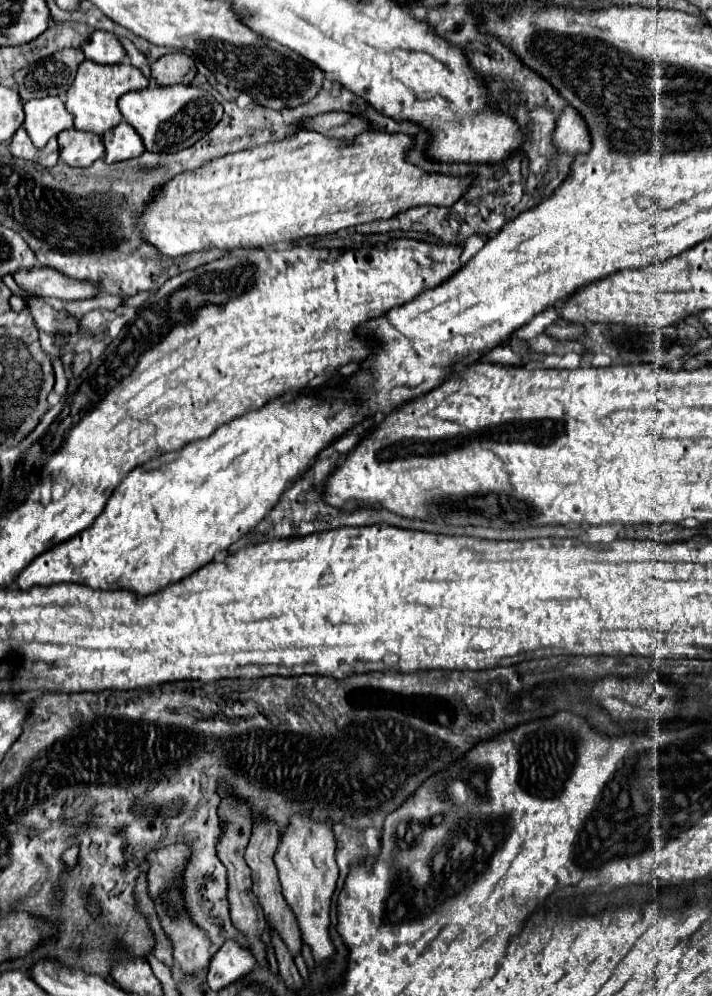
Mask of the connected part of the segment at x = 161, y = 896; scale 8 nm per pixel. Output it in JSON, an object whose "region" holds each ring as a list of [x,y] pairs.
{"region":[[[170,845],[170,847],[164,847],[160,851],[152,851],[148,855],[148,861],[152,861],[150,871],[148,871],[148,891],[150,891],[150,897],[152,897],[154,907],[158,911],[158,917],[162,921],[162,927],[168,933],[170,943],[174,947],[174,963],[188,977],[194,977],[194,975],[200,975],[200,971],[208,969],[212,955],[210,955],[210,941],[206,937],[206,933],[202,929],[194,927],[186,909],[182,907],[182,897],[180,897],[180,887],[178,887],[176,877],[180,875],[182,867],[186,865],[188,855],[190,855],[190,851],[184,845]]]}

